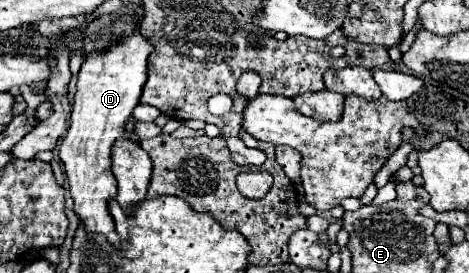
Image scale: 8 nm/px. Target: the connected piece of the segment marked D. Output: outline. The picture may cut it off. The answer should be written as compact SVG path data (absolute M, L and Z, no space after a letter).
M134 32L106 52L92 54L84 60L78 72L70 128L58 148L78 220L86 232L104 234L112 246L120 244L112 214L108 210L110 200L118 194L118 184L112 174L112 146L124 136L124 126L132 116L132 110L138 106L142 88L146 84L148 56L152 50L152 44L140 32Z

